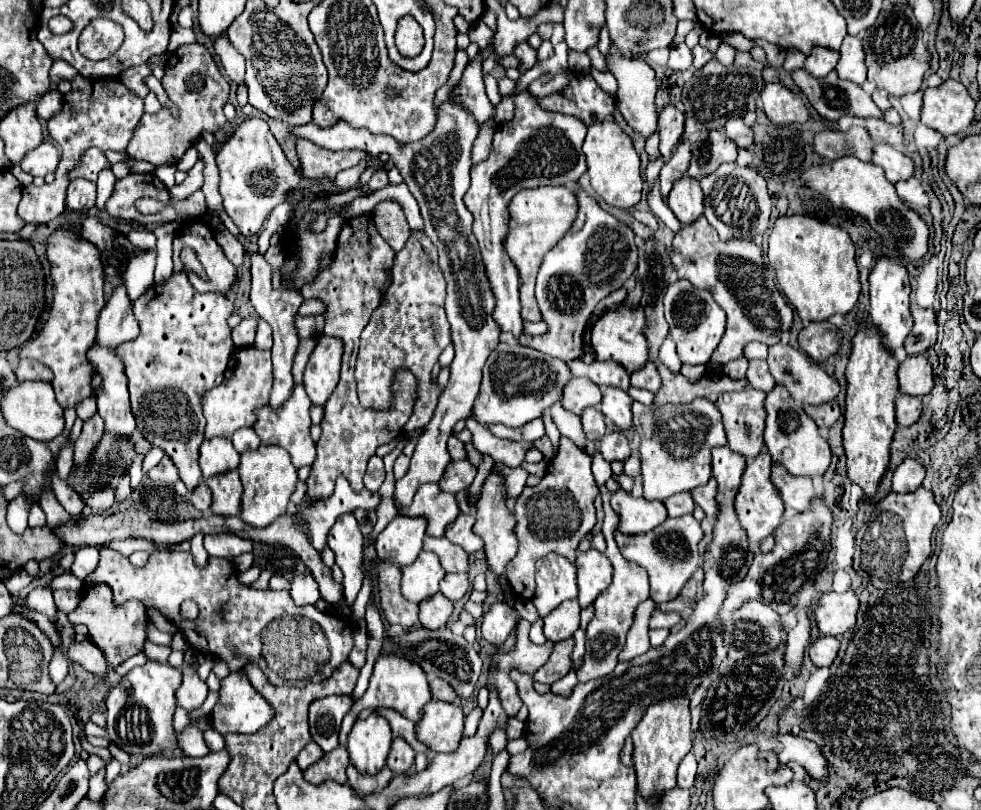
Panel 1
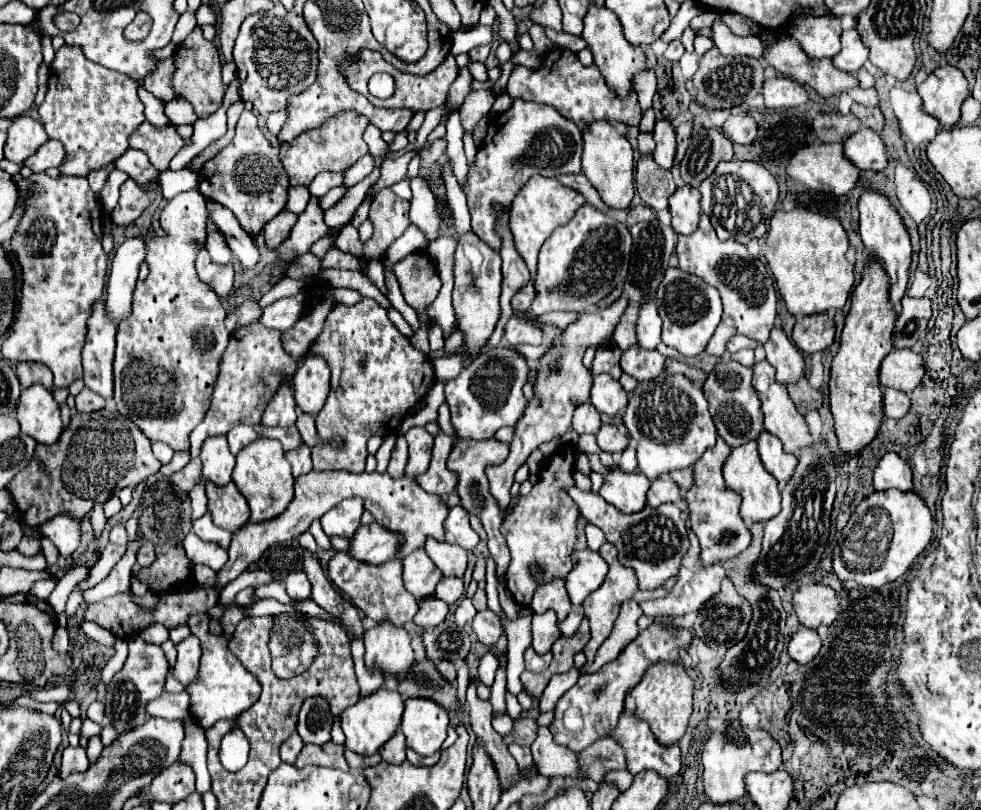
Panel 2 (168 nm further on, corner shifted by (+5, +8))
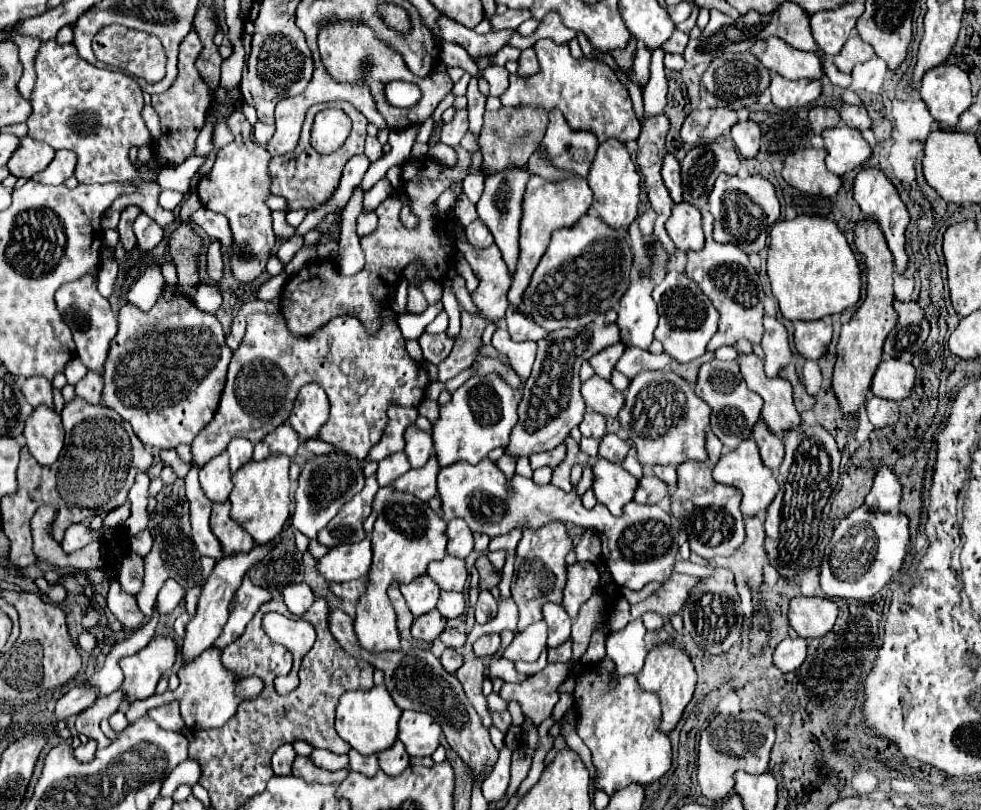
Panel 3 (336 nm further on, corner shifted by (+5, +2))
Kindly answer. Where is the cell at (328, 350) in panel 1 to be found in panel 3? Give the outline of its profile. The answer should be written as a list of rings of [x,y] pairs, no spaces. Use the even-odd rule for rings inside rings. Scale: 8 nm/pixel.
[[[306,384],[300,388],[288,424],[296,430],[302,442],[318,436],[320,428],[328,422],[330,404],[326,392],[318,384]]]

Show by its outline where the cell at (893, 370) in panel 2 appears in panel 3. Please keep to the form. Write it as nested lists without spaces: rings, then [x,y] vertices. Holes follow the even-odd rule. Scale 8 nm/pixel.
[[[890,358],[886,362],[880,362],[880,366],[872,378],[870,390],[878,398],[900,402],[910,396],[914,378],[916,378],[916,372],[910,362]]]

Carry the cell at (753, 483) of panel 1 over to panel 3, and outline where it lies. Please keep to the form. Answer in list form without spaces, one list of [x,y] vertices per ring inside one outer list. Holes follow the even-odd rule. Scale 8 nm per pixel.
[[[752,438],[740,442],[740,446],[736,446],[736,450],[728,452],[728,454],[722,454],[718,464],[714,466],[714,472],[712,472],[714,480],[720,482],[720,484],[726,484],[726,486],[736,486],[740,492],[742,492],[742,514],[744,516],[756,516],[756,514],[762,514],[772,498],[776,496],[776,490],[778,490],[778,482],[772,474],[772,470],[768,470],[764,464],[762,464],[762,458],[760,458],[760,452],[758,452],[758,446]]]

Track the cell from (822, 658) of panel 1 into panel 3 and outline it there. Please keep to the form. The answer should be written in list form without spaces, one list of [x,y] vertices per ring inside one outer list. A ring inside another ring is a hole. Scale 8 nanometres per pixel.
[[[788,636],[784,638],[776,648],[774,648],[774,654],[772,654],[772,662],[778,670],[782,670],[784,674],[786,672],[794,672],[800,668],[800,664],[806,660],[806,640],[804,638],[798,638],[798,636]]]

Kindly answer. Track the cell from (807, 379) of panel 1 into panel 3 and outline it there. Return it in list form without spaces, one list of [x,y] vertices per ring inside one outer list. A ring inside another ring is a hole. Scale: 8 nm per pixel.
[[[764,316],[764,338],[760,346],[764,350],[764,372],[770,378],[778,376],[780,366],[784,368],[792,360],[792,352],[786,328],[774,316]]]

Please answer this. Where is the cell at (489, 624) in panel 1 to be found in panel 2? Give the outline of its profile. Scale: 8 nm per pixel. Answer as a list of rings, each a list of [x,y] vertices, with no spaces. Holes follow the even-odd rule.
[[[486,608],[484,612],[478,612],[472,620],[472,628],[478,636],[478,640],[486,646],[494,646],[496,640],[500,638],[502,634],[502,626],[500,626],[500,618],[490,610]]]

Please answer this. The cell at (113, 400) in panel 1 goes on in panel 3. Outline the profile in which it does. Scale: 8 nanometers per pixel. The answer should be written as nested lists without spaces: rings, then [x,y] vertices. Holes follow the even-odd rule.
[[[86,274],[84,278],[80,278],[76,282],[62,284],[56,290],[56,308],[60,310],[60,316],[64,318],[64,322],[68,322],[68,326],[74,334],[76,352],[82,358],[84,366],[88,370],[102,372],[104,362],[106,362],[106,354],[108,354],[112,338],[116,336],[118,324],[116,324],[116,316],[110,308],[110,302],[104,296],[100,296],[100,292],[96,290],[96,276]]]

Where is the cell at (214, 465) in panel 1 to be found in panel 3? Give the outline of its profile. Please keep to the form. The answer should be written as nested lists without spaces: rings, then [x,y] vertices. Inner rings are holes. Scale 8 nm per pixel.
[[[222,452],[220,456],[216,456],[204,464],[204,468],[200,470],[200,486],[212,502],[226,502],[228,500],[228,494],[232,490],[228,452]]]

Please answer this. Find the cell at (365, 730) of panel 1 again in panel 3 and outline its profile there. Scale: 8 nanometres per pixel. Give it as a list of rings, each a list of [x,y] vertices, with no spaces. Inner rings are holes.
[[[384,684],[370,690],[348,690],[340,696],[336,706],[336,732],[360,754],[376,754],[390,748],[398,736],[398,720],[402,710],[394,704]]]

